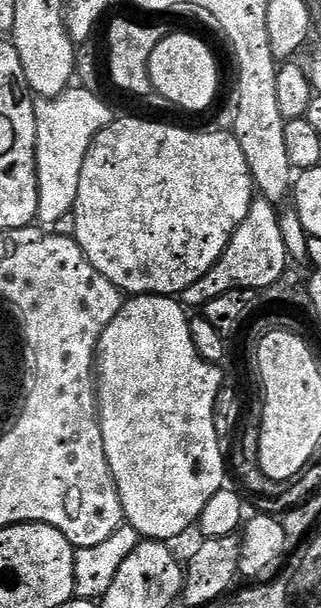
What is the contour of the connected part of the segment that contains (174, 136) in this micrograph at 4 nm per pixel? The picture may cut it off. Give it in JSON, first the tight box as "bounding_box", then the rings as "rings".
{"bounding_box":[74,117,254,297],"rings":[[[124,117],[113,120],[112,124],[96,134],[94,143],[82,163],[82,179],[78,179],[78,199],[74,210],[76,217],[76,230],[74,236],[82,247],[86,259],[94,263],[94,267],[114,287],[118,287],[125,295],[155,295],[157,297],[171,297],[183,295],[190,283],[198,283],[214,263],[226,251],[234,231],[246,219],[246,211],[250,211],[254,200],[254,186],[252,172],[246,163],[246,155],[238,143],[235,132],[228,133],[195,133],[192,129],[179,129],[176,125],[167,125],[164,121],[147,121],[144,117]]]}

